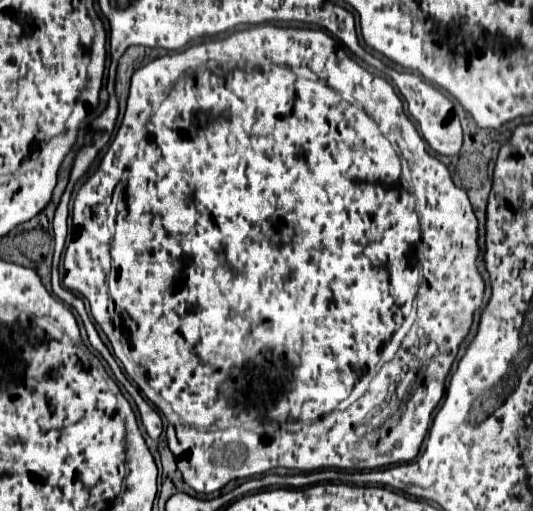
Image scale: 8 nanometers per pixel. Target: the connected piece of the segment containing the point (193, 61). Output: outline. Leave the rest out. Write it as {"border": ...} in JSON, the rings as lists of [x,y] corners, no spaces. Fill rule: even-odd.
{"border":[[[244,25],[211,37],[196,38],[183,50],[170,51],[173,53],[150,61],[132,75],[122,125],[98,169],[74,199],[72,221],[76,225],[76,237],[66,247],[64,285],[88,299],[92,317],[110,339],[114,355],[148,401],[168,419],[168,447],[176,457],[184,481],[194,491],[214,493],[232,479],[248,479],[274,467],[298,471],[364,471],[412,461],[430,429],[432,411],[444,395],[444,379],[456,359],[458,345],[468,335],[472,315],[482,303],[484,283],[476,271],[478,221],[466,191],[456,187],[448,167],[426,151],[424,139],[404,115],[402,101],[392,85],[362,69],[346,55],[341,43],[338,45],[332,35],[320,29]],[[394,145],[400,147],[400,155],[410,165],[414,193],[402,187],[402,167]],[[122,181],[124,195],[116,211],[114,231],[110,231],[108,207],[116,185]],[[418,191],[424,227],[420,225],[416,205]],[[412,301],[413,315],[404,321]]]}

